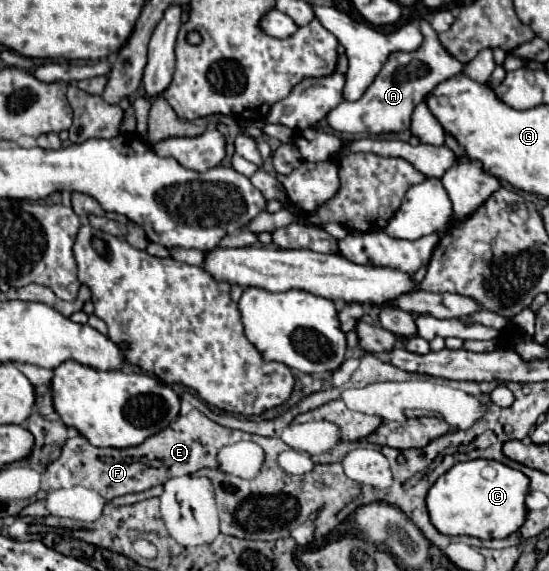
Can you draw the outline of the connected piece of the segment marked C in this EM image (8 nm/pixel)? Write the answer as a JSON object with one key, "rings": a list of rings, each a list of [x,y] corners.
{"rings":[[[496,460],[460,462],[432,484],[426,496],[426,508],[436,530],[446,536],[466,534],[480,540],[506,538],[526,520],[524,498],[528,494],[528,482],[520,470]]]}

